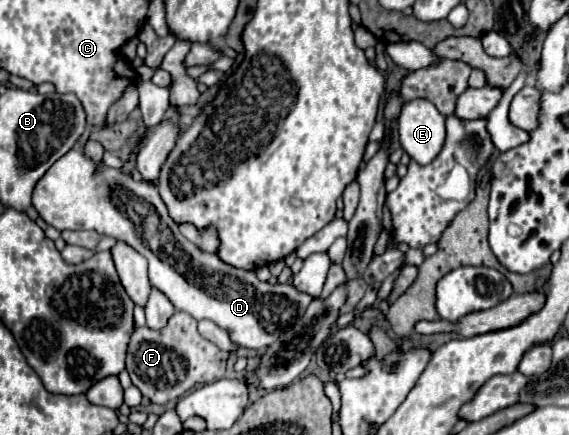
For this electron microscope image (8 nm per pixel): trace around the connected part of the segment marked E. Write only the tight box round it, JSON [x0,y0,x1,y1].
[396,99,444,165]

